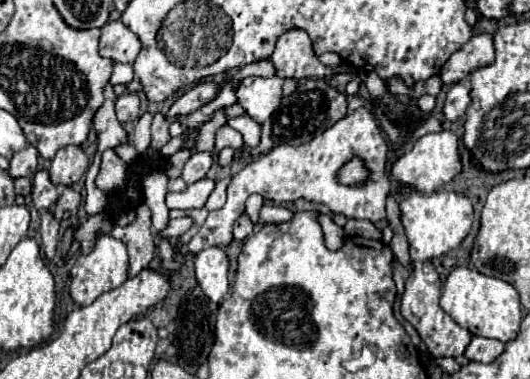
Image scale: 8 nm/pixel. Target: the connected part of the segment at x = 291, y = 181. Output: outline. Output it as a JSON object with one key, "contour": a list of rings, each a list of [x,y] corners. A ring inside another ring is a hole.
{"contour":[[[365,107],[355,109],[355,113],[349,113],[347,117],[337,121],[331,129],[313,137],[309,143],[297,147],[287,143],[277,145],[269,153],[251,161],[247,167],[243,167],[237,175],[231,177],[227,187],[227,203],[219,211],[211,211],[207,215],[199,233],[187,245],[189,255],[195,255],[211,245],[227,247],[233,241],[231,227],[243,215],[245,201],[253,193],[259,193],[263,199],[275,203],[293,203],[297,199],[323,203],[333,213],[345,215],[349,219],[367,219],[371,223],[385,219],[385,197],[391,189],[389,177],[385,173],[385,163],[387,163],[385,139],[381,137],[373,115]],[[353,157],[359,157],[363,161],[363,165],[369,169],[369,177],[359,185],[341,185],[337,181],[337,173]]]}

